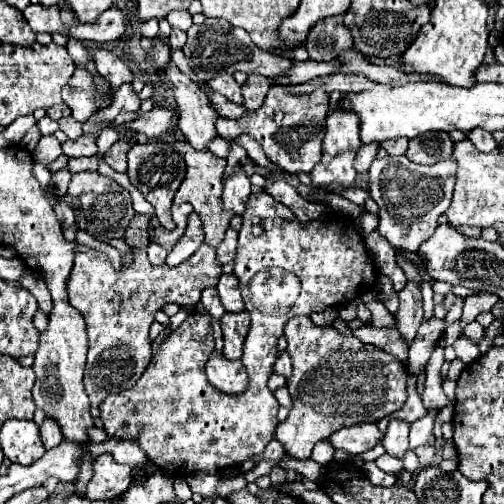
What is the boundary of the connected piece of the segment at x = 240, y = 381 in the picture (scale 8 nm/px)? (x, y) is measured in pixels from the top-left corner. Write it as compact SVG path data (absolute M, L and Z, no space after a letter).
M213 352L206 363L206 375L222 393L240 393L248 387L248 373L242 361L228 361L221 352Z

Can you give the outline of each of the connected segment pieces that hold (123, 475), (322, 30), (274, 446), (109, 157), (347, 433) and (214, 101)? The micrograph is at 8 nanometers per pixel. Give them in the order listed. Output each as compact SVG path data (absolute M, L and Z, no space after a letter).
M108 453L96 457L92 469L94 469L94 475L88 481L86 493L84 493L84 497L90 501L114 499L122 495L132 483L132 477L130 477L132 469L118 465Z
M332 15L312 25L304 47L312 61L332 61L352 47L352 33L344 27L342 15Z
M272 439L268 445L266 445L266 449L260 453L260 455L256 455L256 457L252 457L252 461L254 463L258 463L258 461L268 461L268 459L272 459L272 461L280 461L280 459L286 459L284 457L284 449L280 449L280 443L276 443L276 439Z
M120 137L106 153L104 153L104 161L118 173L126 173L128 165L126 165L126 153L130 151L130 143L128 139Z
M376 423L344 427L344 429L336 431L336 435L328 437L328 441L334 445L334 449L344 449L350 455L362 455L368 449L376 447L382 439L384 439L384 435Z
M216 91L208 93L206 97L208 97L208 103L216 109L216 113L218 113L220 117L238 119L242 113L246 113L246 111L244 111L244 105L236 105L236 103L224 99L224 95L220 95L220 93L216 93Z

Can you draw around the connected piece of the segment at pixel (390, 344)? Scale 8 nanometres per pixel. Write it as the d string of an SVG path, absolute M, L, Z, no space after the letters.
M362 325L360 329L354 331L354 335L362 343L370 343L374 347L380 347L380 349L392 353L392 355L398 359L402 359L406 363L409 344L404 339L400 339L400 335L398 335L396 329L378 329L378 327Z

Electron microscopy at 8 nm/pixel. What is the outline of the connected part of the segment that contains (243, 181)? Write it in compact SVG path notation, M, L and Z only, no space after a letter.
M238 167L230 177L224 179L224 193L222 193L224 207L228 207L236 215L240 215L240 213L244 213L248 195L250 195L250 179L244 173L244 169Z

